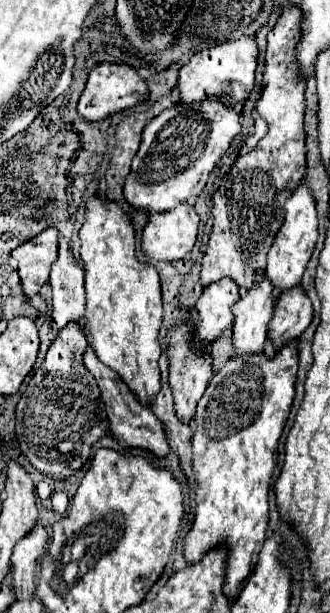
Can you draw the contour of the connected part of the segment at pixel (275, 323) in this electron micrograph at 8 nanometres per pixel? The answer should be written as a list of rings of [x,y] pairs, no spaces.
[[[302,286],[298,290],[286,290],[286,294],[280,294],[268,326],[268,334],[276,350],[282,348],[286,342],[296,340],[310,326],[312,316],[314,308]]]

